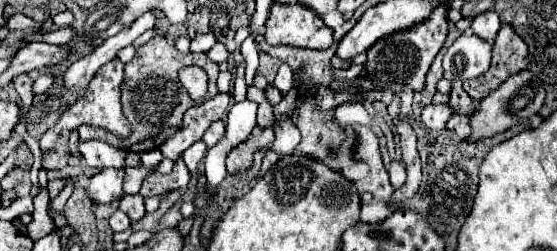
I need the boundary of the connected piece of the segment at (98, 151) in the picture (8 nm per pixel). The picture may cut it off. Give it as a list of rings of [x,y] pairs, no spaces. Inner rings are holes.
[[[99,140],[79,142],[77,152],[89,168],[117,168],[119,170],[125,166],[125,152],[119,152],[117,148]]]

